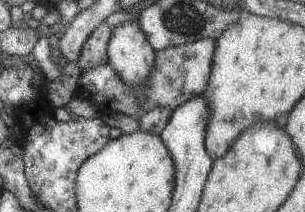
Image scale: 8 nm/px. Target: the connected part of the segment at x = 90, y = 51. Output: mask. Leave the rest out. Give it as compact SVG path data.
M100 22L82 42L76 65L80 71L87 70L108 62L106 55L107 41L111 38L112 28Z

